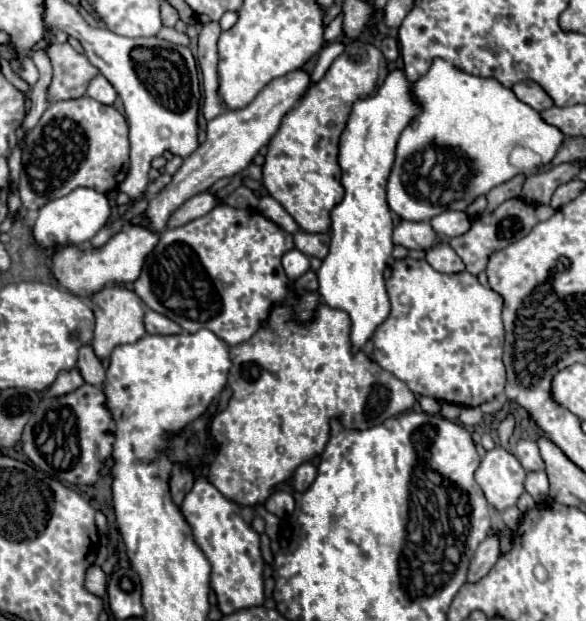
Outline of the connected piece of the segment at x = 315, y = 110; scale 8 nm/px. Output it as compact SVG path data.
M359 40L349 42L327 74L283 118L277 134L269 142L263 184L305 232L325 234L331 228L331 210L343 200L343 186L339 182L343 172L337 162L339 138L347 126L353 102L369 96L377 88L383 70L387 70L387 60L379 48Z

